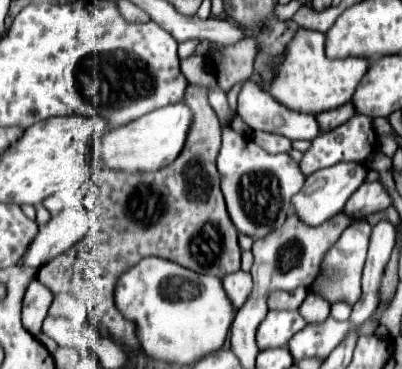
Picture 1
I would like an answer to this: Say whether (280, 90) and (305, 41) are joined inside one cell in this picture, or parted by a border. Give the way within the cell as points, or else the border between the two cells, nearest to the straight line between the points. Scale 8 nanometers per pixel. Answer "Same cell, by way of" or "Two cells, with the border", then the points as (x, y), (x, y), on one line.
Same cell, by way of (296, 68)

